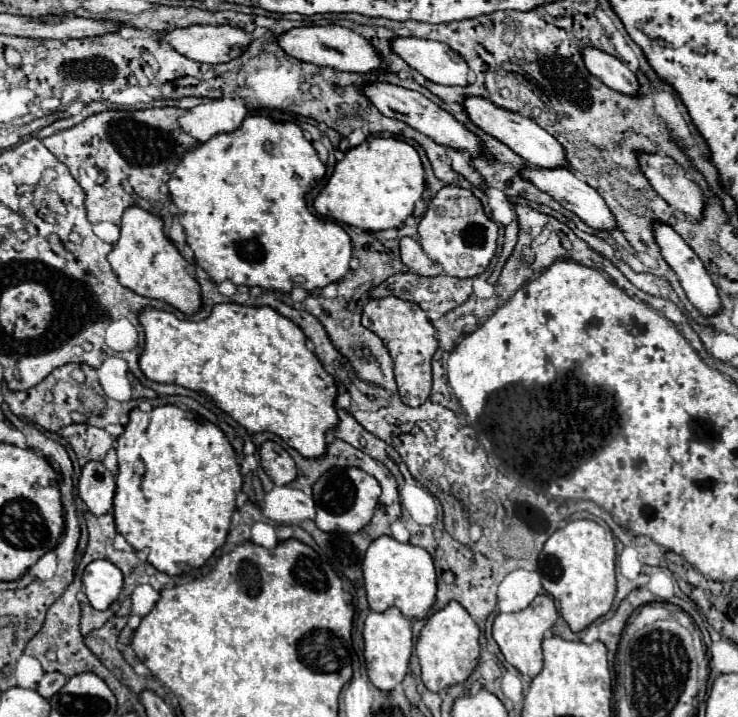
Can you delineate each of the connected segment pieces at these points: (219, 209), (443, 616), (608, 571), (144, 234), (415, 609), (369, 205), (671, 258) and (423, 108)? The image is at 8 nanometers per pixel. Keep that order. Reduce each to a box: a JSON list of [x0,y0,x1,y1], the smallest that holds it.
[[167,115,351,293],[415,601,479,693],[539,519,617,633],[107,207,201,315],[363,535,437,619],[313,137,425,232],[653,225,721,315],[361,83,481,157]]

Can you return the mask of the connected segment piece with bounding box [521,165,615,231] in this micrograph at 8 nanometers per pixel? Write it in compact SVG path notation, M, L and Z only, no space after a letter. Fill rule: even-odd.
M525 165L521 169L521 177L525 181L531 181L537 189L549 193L557 203L561 203L565 209L573 211L577 217L581 217L589 227L593 229L615 229L615 219L611 215L611 211L607 209L605 201L601 199L601 195L589 187L585 181L581 181L577 175L573 175L569 169L533 169L531 165Z

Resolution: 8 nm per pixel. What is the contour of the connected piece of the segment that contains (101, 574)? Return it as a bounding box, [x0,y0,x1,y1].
[83,559,123,609]

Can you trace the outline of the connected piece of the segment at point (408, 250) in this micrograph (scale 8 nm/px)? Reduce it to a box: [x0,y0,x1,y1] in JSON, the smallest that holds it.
[399,237,443,277]

